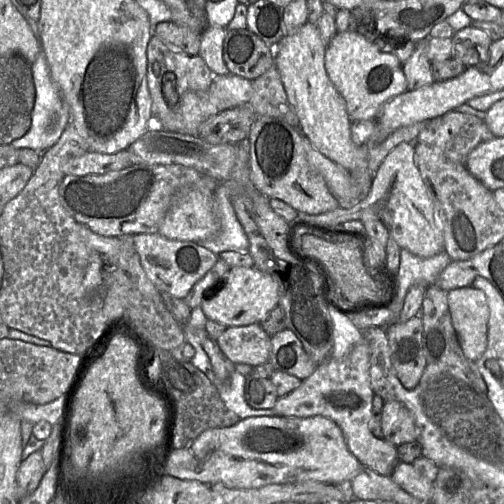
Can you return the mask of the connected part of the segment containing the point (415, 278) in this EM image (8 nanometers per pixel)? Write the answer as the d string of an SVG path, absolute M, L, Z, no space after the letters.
M401 249L400 267L390 306L394 316L398 317L400 314L405 297L411 287L423 285L428 288L451 262L451 258L445 250L424 258L414 255L407 249Z

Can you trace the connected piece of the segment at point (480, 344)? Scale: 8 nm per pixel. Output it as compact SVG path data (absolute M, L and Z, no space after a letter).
M473 286L448 292L452 323L465 356L476 362L487 348L489 305L485 293Z

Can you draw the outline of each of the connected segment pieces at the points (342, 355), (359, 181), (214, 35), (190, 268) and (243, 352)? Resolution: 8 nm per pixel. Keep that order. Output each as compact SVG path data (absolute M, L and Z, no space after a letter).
M329 308L333 325L331 357L318 364L316 370L290 394L279 397L274 407L275 416L311 417L321 415L334 421L342 430L347 446L364 467L390 476L400 461L397 446L376 437L369 428L372 400L375 395L370 382L370 348L349 316Z
M305 23L292 34L288 34L276 45L274 66L278 69L288 101L299 119L299 132L304 141L304 148L309 162L322 174L332 195L346 201L354 201L355 206L360 201L360 193L367 193L372 186L372 176L379 169L387 155L402 142L417 142L420 132L427 121L420 121L401 127L378 145L358 145L351 138L351 120L347 112L344 98L331 82L325 68L325 53L327 45L322 39L316 24Z
M208 26L202 33L199 55L209 68L218 75L230 74L223 57L223 44L227 28Z
M135 234L132 236L119 236L121 238L132 237L134 247L139 254L141 265L147 278L159 292L165 292L175 298L184 299L195 283L202 278L217 262L219 256L210 250L194 242L170 240L156 234Z
M260 324L227 327L216 343L233 364L256 367L269 360L271 336Z

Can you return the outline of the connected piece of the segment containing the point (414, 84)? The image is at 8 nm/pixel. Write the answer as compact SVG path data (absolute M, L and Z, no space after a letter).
M425 38L416 42L414 52L403 64L403 72L407 79L407 88L409 90L419 89L435 81L432 76L432 62L426 55L428 41L429 38Z

